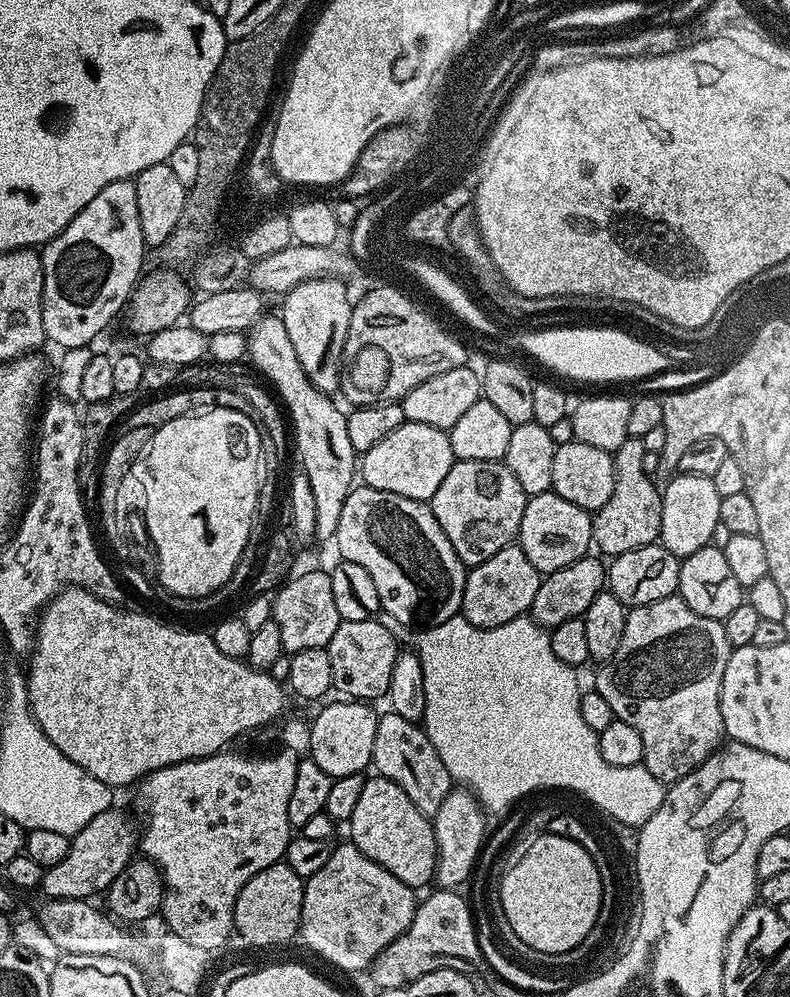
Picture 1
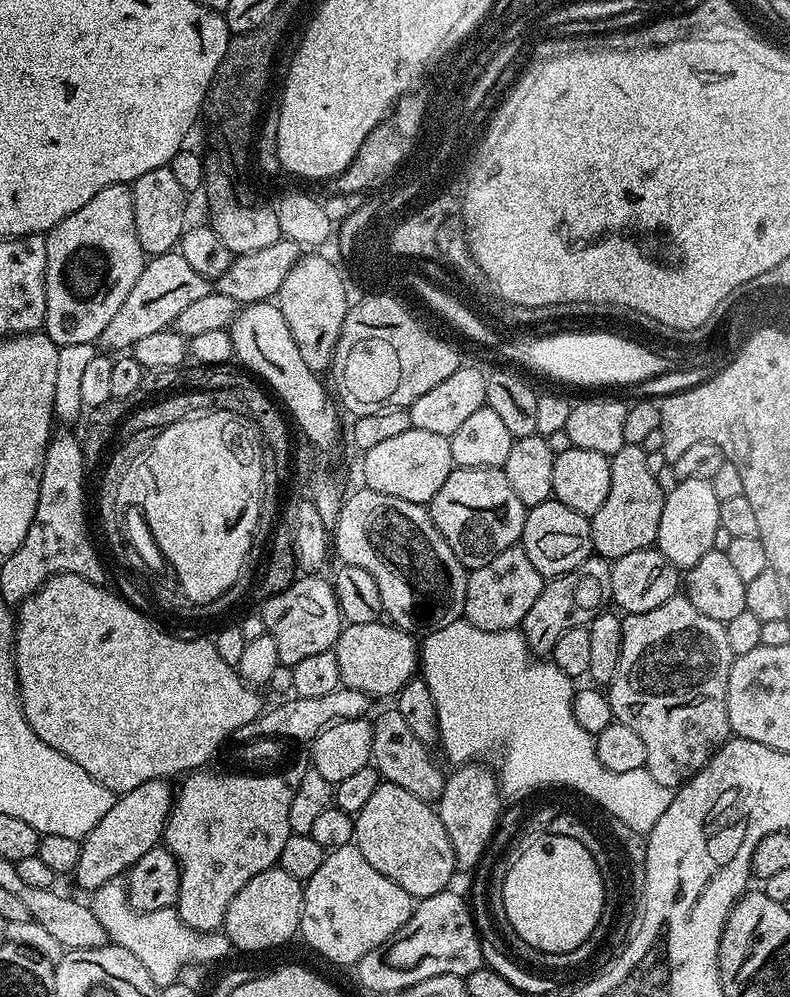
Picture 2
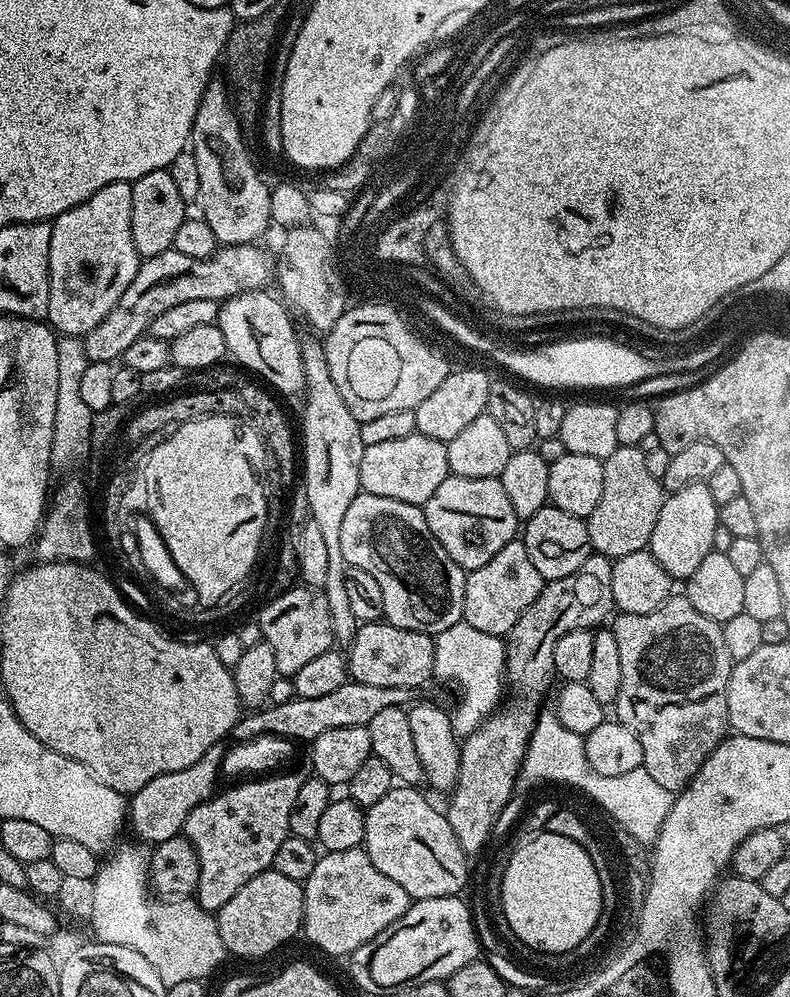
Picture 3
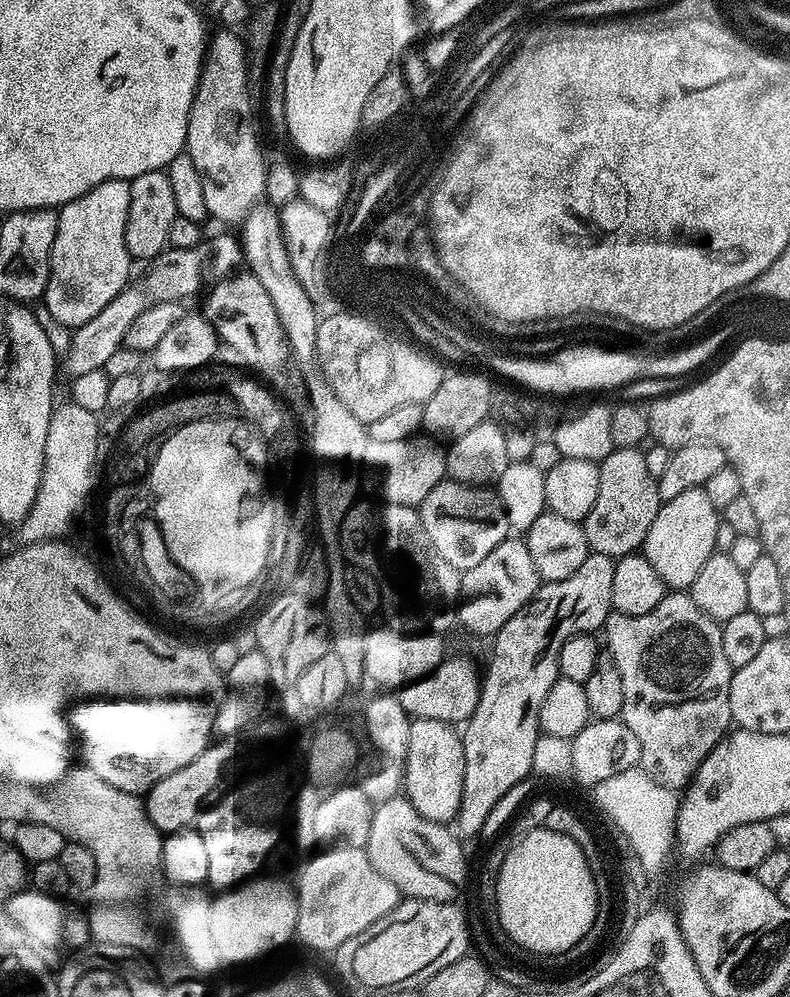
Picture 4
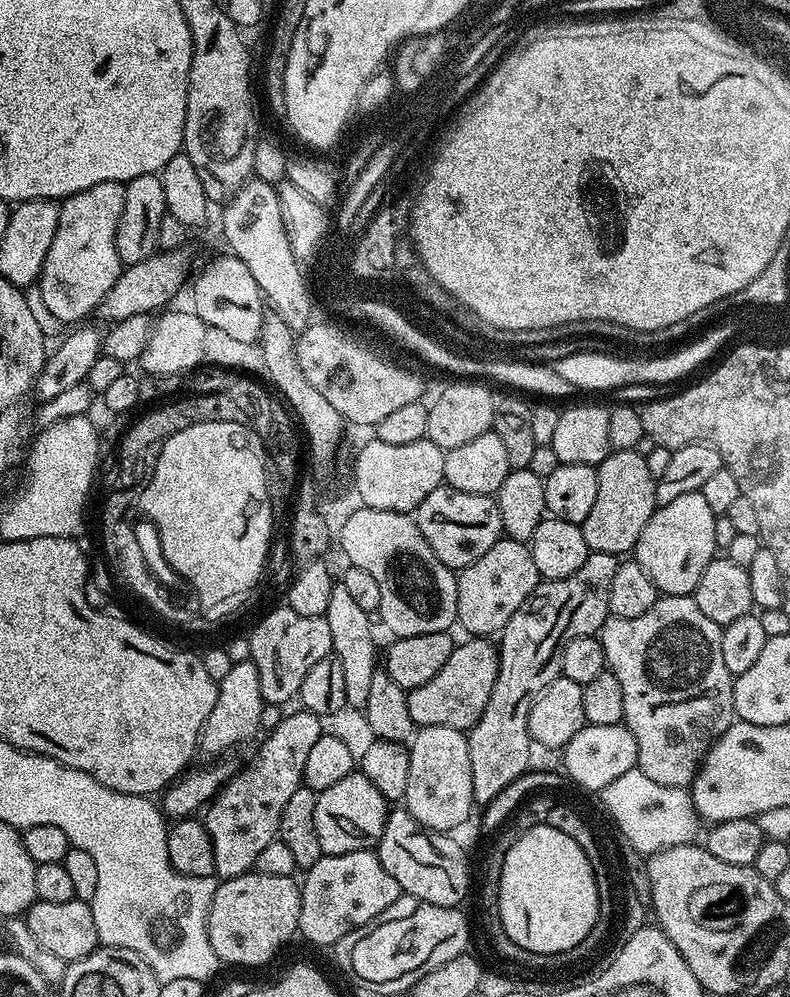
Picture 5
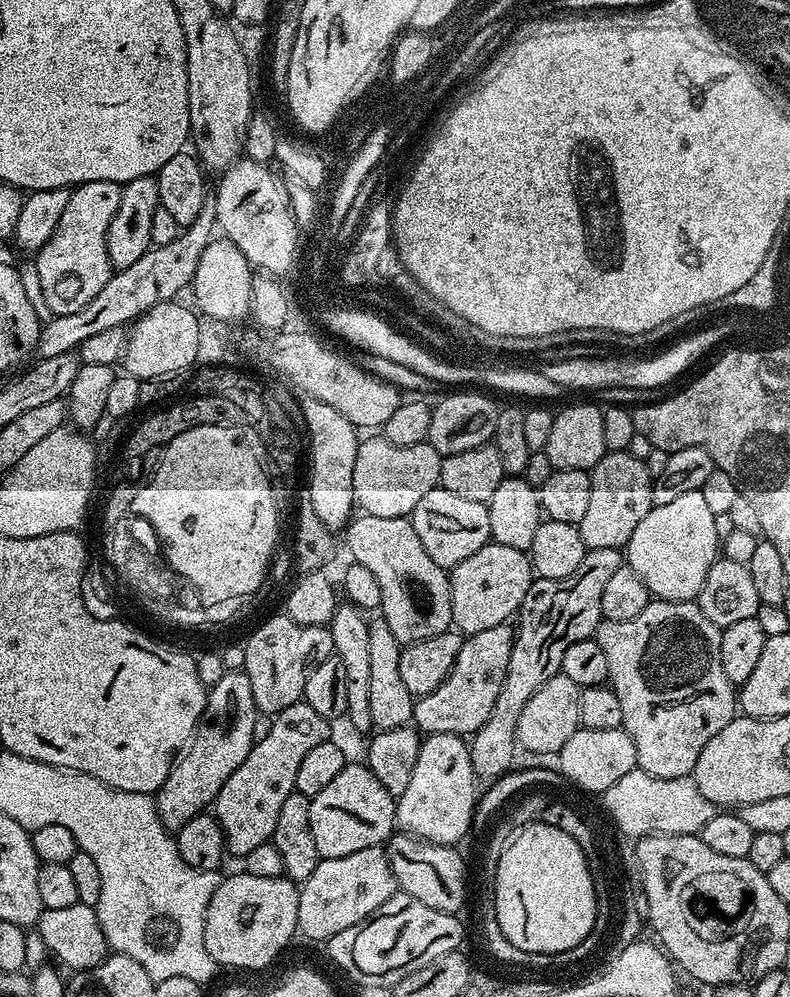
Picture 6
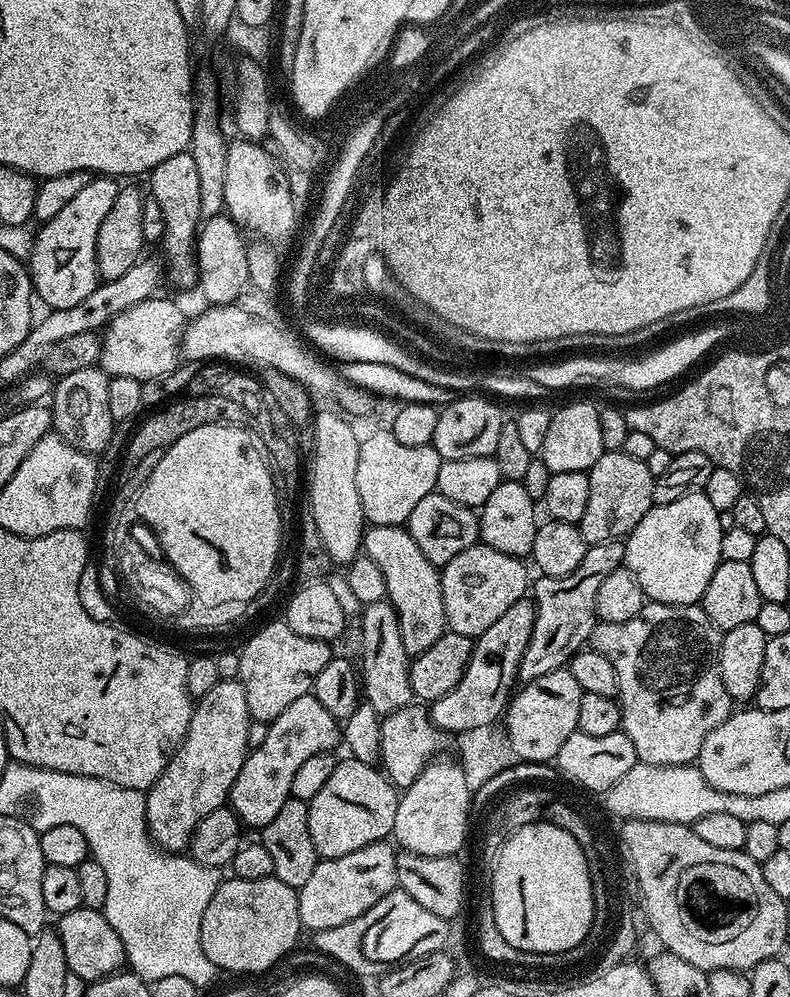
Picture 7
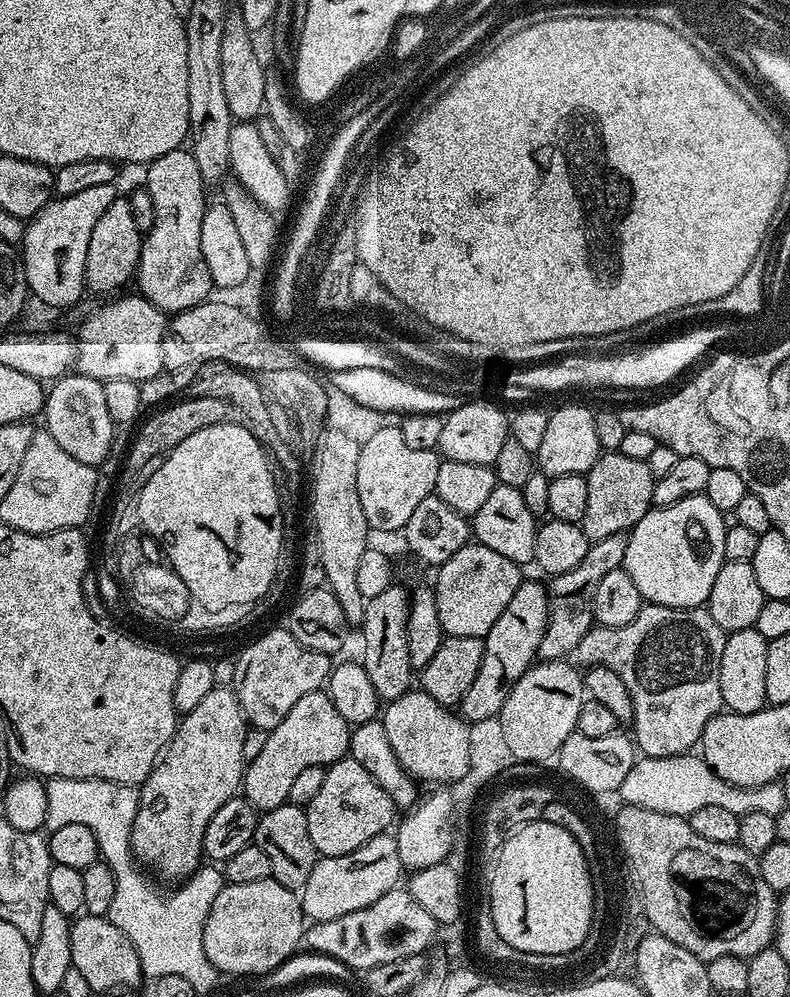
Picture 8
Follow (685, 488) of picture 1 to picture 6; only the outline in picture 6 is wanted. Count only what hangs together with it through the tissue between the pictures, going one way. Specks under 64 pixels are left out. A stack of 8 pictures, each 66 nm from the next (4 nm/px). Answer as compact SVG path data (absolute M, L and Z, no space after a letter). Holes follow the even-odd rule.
M699 491L682 494L674 502L666 502L666 506L654 506L638 522L626 546L626 564L646 582L655 599L695 601L710 566L718 559L715 516Z

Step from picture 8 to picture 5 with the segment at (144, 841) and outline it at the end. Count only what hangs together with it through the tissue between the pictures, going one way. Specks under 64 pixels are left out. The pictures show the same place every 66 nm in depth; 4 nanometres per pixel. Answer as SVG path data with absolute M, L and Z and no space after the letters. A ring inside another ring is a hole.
M251 660L232 664L230 674L218 681L214 710L210 710L210 718L206 718L200 731L199 751L212 756L208 758L220 758L223 752L246 743L252 735L260 732L258 717L262 715L264 706L258 666L254 666Z

